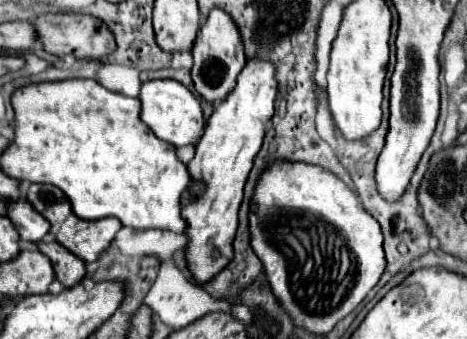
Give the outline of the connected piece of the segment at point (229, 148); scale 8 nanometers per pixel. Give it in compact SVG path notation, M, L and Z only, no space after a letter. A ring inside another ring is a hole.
M251 56L247 66L237 76L235 88L215 104L205 132L197 144L193 160L187 164L195 180L205 182L203 194L183 204L183 218L187 222L187 264L197 282L211 280L231 262L231 242L237 230L237 212L243 200L243 186L253 168L253 158L261 150L265 126L273 116L277 96L275 66L269 60Z

